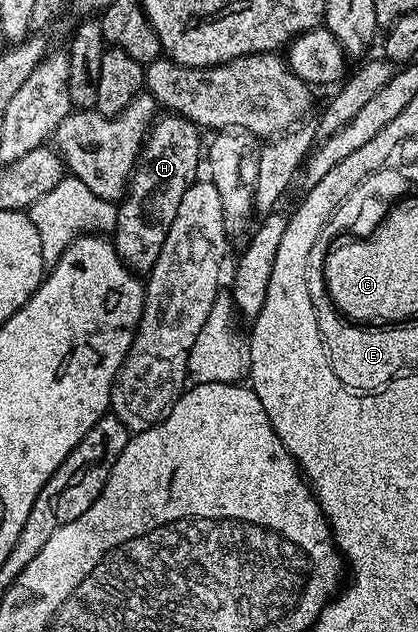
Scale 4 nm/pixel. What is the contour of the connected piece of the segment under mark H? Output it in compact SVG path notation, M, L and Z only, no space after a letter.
M158 116L152 122L117 211L117 253L141 275L148 274L155 259L159 259L159 251L171 231L171 223L175 223L175 211L179 211L179 203L183 203L183 191L198 180L197 168L203 165L202 130L188 117L168 116Z

